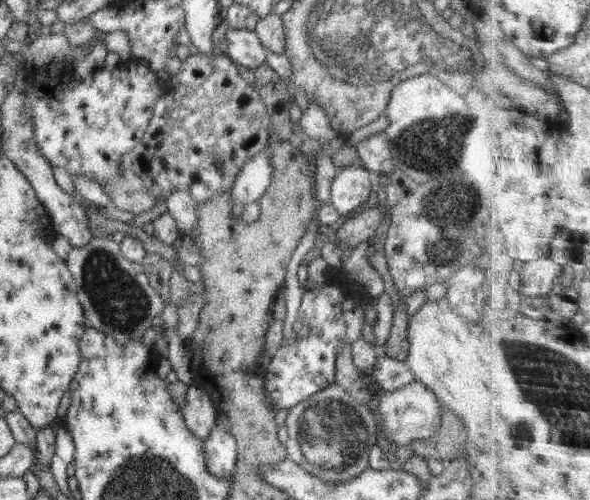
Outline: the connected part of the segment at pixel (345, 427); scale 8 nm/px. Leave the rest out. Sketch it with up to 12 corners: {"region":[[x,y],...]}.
{"region":[[336,383],[289,408],[287,459],[330,483],[369,467],[373,412]]}

